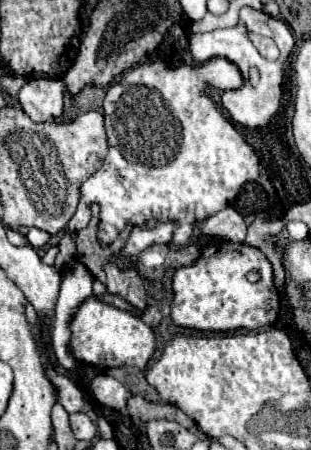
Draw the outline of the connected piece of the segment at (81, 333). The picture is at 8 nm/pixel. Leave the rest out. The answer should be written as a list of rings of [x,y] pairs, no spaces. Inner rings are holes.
[[[91,295],[85,303],[77,307],[71,319],[69,349],[77,361],[101,369],[123,367],[123,365],[145,369],[155,351],[155,333],[149,325],[145,325],[139,317],[131,315],[129,311],[121,311]]]

